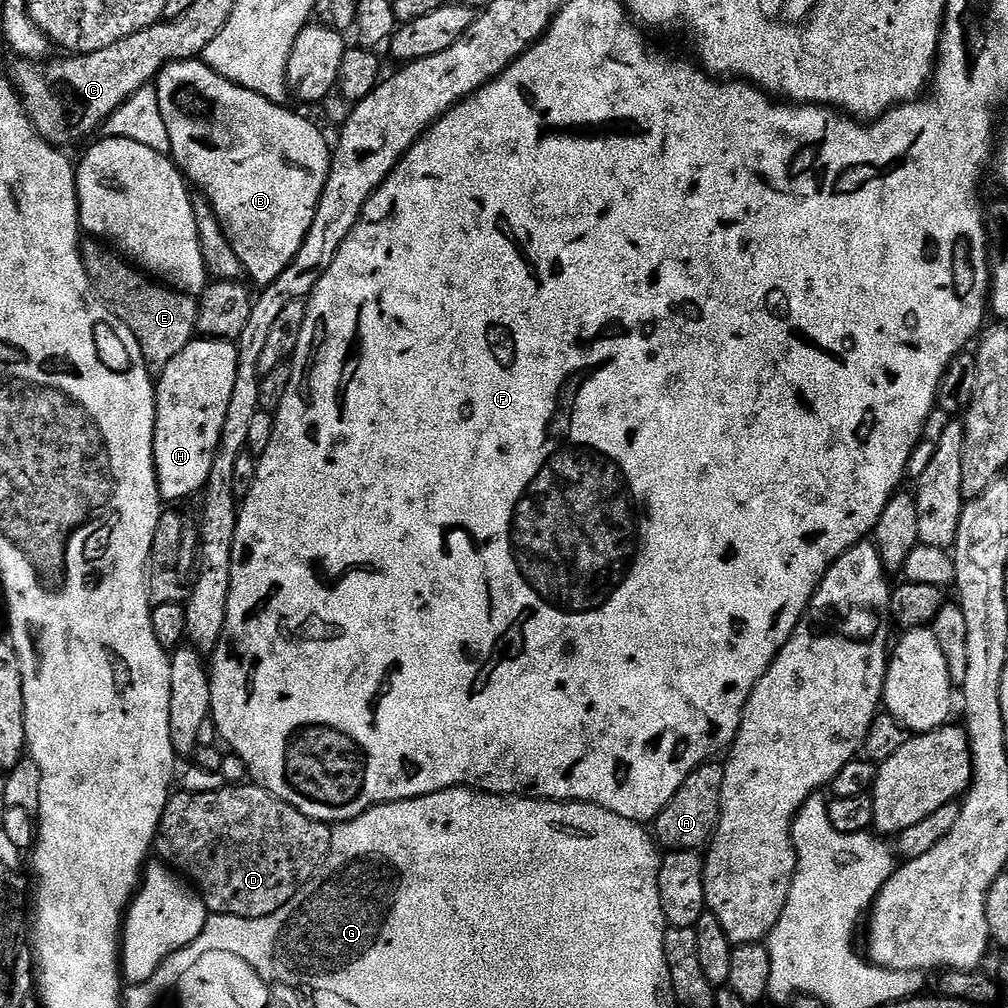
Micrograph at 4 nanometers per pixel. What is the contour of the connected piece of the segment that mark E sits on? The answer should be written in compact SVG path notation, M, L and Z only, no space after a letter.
M95 238L83 241L80 256L92 283L92 291L102 301L103 307L105 304L128 327L127 335L136 339L140 356L144 359L141 360L143 367L153 374L166 370L170 358L182 354L185 346L197 335L196 300L185 292L157 282Z

